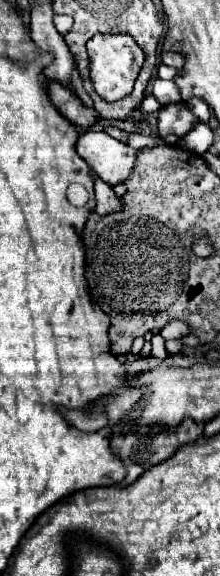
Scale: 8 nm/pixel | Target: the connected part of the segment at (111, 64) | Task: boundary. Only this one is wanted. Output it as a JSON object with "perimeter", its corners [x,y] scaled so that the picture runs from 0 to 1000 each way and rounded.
{"perimeter":[[[441,57],[395,73],[395,94],[405,94],[405,108],[414,108],[414,142],[432,160],[486,174],[550,174],[559,167],[577,167],[605,156],[614,135],[659,108],[659,94],[650,87],[623,80],[623,73],[605,69],[605,63],[582,59],[455,59]]]}

